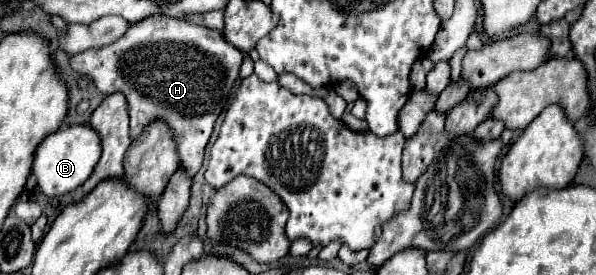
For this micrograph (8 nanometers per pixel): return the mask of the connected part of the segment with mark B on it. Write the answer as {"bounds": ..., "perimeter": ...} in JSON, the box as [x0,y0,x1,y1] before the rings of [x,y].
{"bounds":[33,125,101,197],"perimeter":[[[89,125],[61,127],[57,133],[47,135],[35,151],[33,173],[37,175],[39,189],[49,197],[75,191],[89,179],[89,173],[93,173],[99,157],[101,157],[101,139],[93,131],[93,127]]]}

